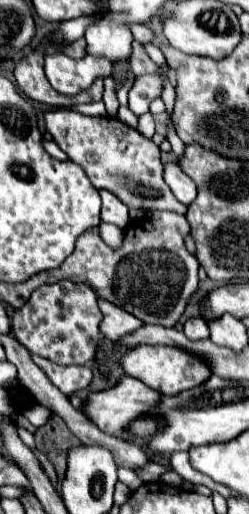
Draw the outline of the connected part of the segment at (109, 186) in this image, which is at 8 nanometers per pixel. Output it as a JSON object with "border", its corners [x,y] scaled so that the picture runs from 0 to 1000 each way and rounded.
{"border":[[[293,212],[197,216],[173,220],[173,232],[181,251],[277,302],[277,309],[333,325],[373,364],[454,372],[510,403],[574,403],[590,411],[647,407],[719,418],[751,414],[751,403],[735,395],[711,395],[711,387],[679,372],[679,360],[655,352],[639,286],[614,274],[582,270],[566,259],[550,259],[534,247],[510,247],[478,232],[357,228]]]}

